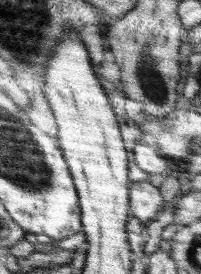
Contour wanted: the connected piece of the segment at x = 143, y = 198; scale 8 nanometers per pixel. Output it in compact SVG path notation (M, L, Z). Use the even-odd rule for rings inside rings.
M149 180L133 182L131 189L133 215L143 224L153 220L153 217L161 211L163 199L159 195L159 189L153 187Z

